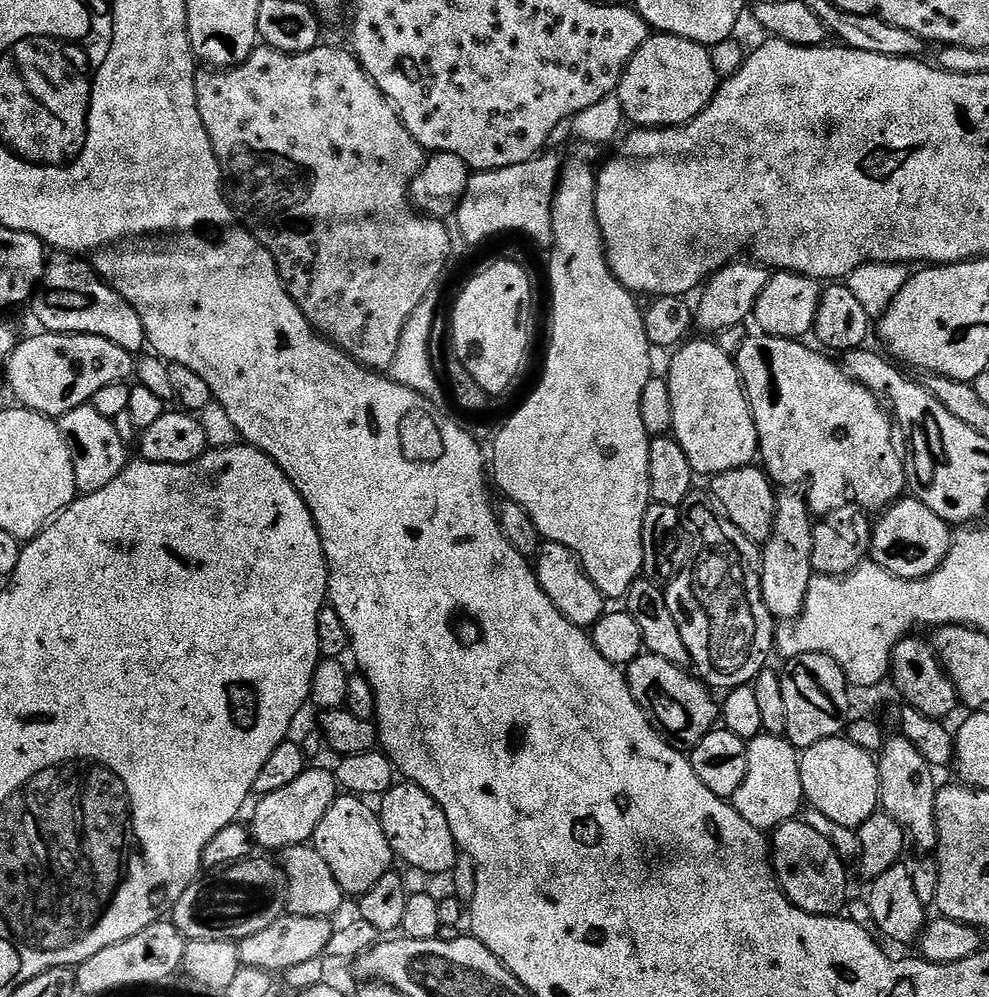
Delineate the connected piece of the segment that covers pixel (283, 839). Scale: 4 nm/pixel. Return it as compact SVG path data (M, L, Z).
M309 767L290 786L282 786L282 790L274 790L274 794L266 794L255 802L256 813L252 816L250 831L252 839L264 848L296 848L300 844L308 844L318 830L318 822L330 810L338 795L335 775L324 768Z

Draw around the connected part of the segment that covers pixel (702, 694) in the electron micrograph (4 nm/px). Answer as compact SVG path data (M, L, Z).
M642 654L627 664L626 675L634 702L648 716L654 731L677 752L691 753L702 737L717 727L718 700L711 696L709 685L691 671L666 662L666 658Z

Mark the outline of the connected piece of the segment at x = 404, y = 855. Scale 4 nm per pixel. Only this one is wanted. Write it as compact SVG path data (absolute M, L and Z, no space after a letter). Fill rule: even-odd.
M407 782L393 783L391 790L385 792L378 804L378 815L386 830L393 853L400 856L412 868L420 872L451 873L458 859L458 845L446 822L446 814L417 784Z

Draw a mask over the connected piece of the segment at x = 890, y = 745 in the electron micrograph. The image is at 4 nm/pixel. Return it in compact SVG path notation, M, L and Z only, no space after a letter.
M902 734L889 735L878 753L880 766L879 807L904 827L904 835L920 854L936 850L936 784L937 773L922 758L919 750Z

